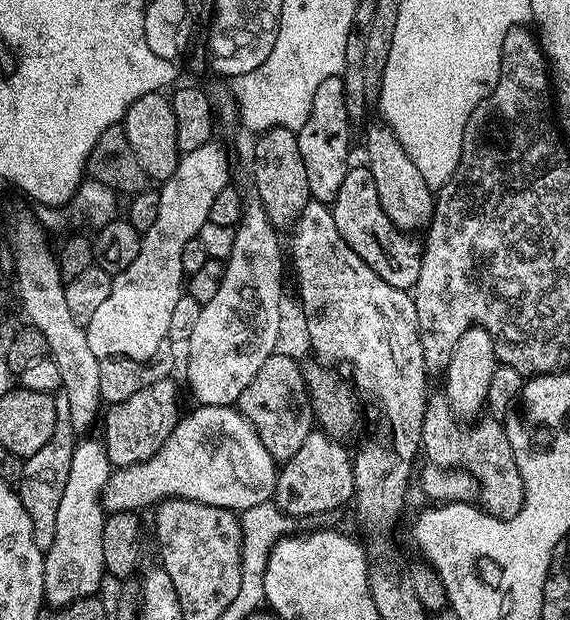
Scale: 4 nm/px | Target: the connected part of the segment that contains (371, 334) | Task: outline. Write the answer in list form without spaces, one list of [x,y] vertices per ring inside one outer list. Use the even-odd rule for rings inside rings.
[[[307,203],[301,217],[295,226],[290,228],[291,251],[289,247],[289,263],[295,266],[295,275],[299,285],[299,297],[302,305],[313,314],[305,327],[312,347],[315,349],[316,360],[322,366],[332,366],[331,363],[347,361],[354,369],[353,381],[357,388],[367,396],[375,399],[384,423],[389,427],[391,448],[381,451],[367,445],[353,459],[354,491],[359,490],[359,467],[371,467],[374,463],[391,463],[389,456],[395,458],[395,463],[407,463],[407,469],[414,472],[421,443],[421,425],[424,423],[424,409],[427,408],[429,392],[427,378],[429,372],[425,365],[422,352],[420,330],[417,324],[417,309],[414,296],[396,286],[382,280],[345,245],[345,237],[337,233],[337,221],[333,221],[333,213],[326,203]],[[325,307],[326,315],[320,310]]]

